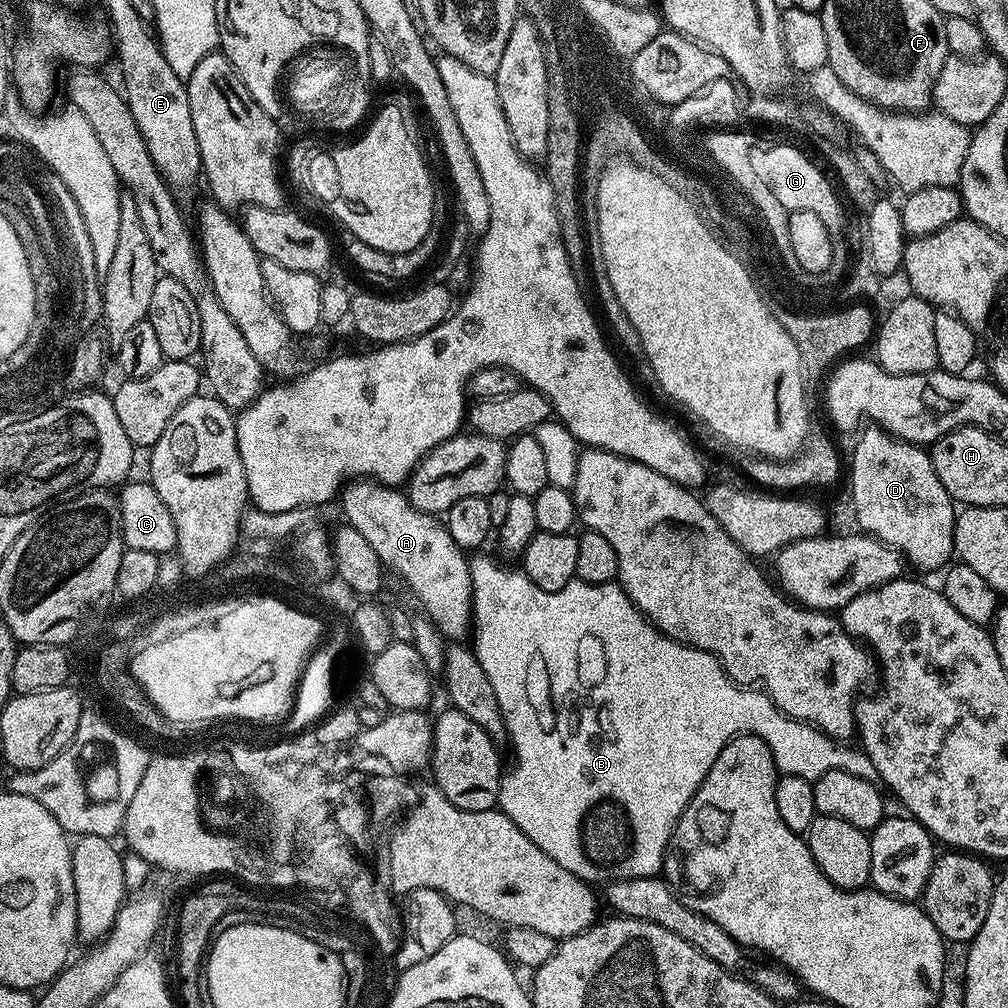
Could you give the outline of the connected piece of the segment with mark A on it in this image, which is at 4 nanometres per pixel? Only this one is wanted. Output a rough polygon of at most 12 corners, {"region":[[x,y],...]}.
{"region":[[399,487],[343,489],[347,527],[443,637],[473,627],[472,570],[447,523]]}

